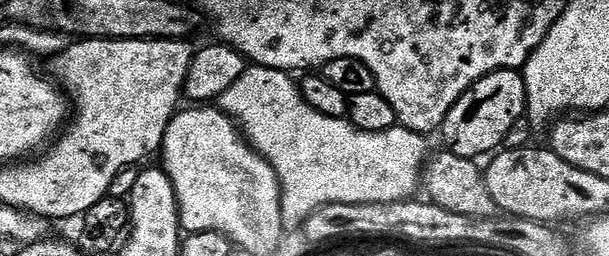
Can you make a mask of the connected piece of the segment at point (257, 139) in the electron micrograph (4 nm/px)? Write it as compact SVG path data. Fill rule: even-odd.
M249 66L242 77L222 93L218 107L229 118L238 121L253 150L273 167L280 186L288 191L288 215L304 215L302 224L310 213L326 205L403 203L405 199L413 198L421 186L424 165L430 155L424 140L427 138L421 132L397 125L382 133L366 133L349 123L347 118L326 117L318 113L318 109L306 105L299 82L289 72Z

